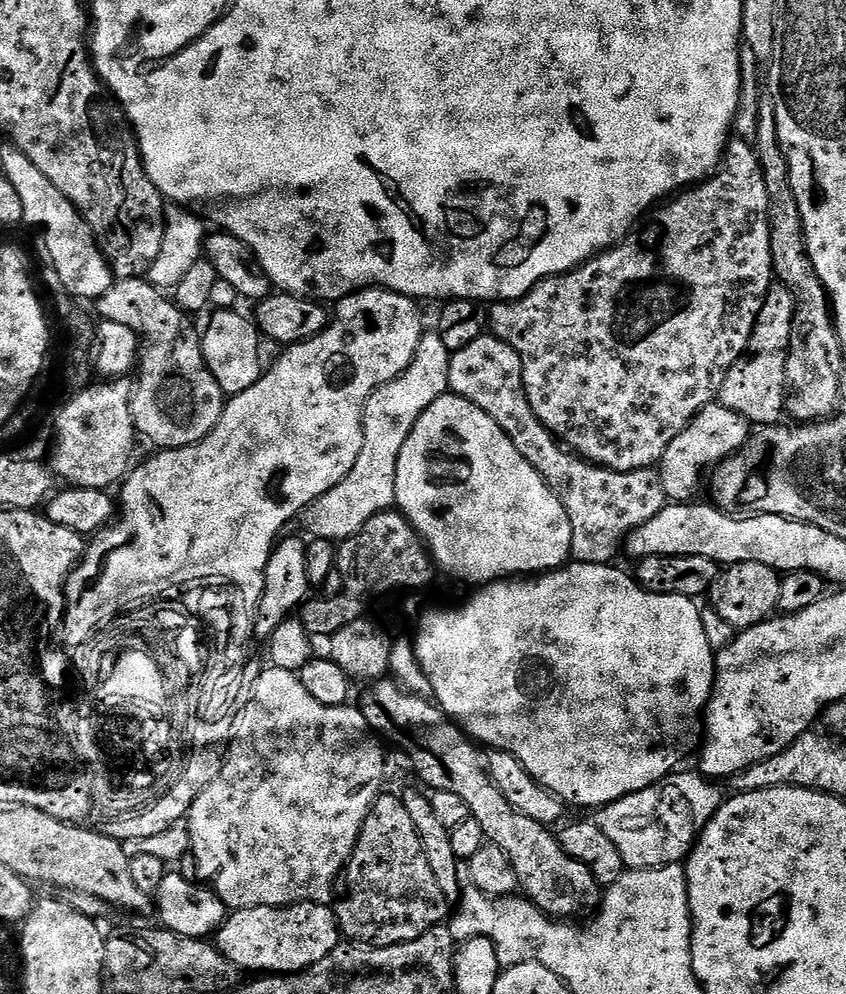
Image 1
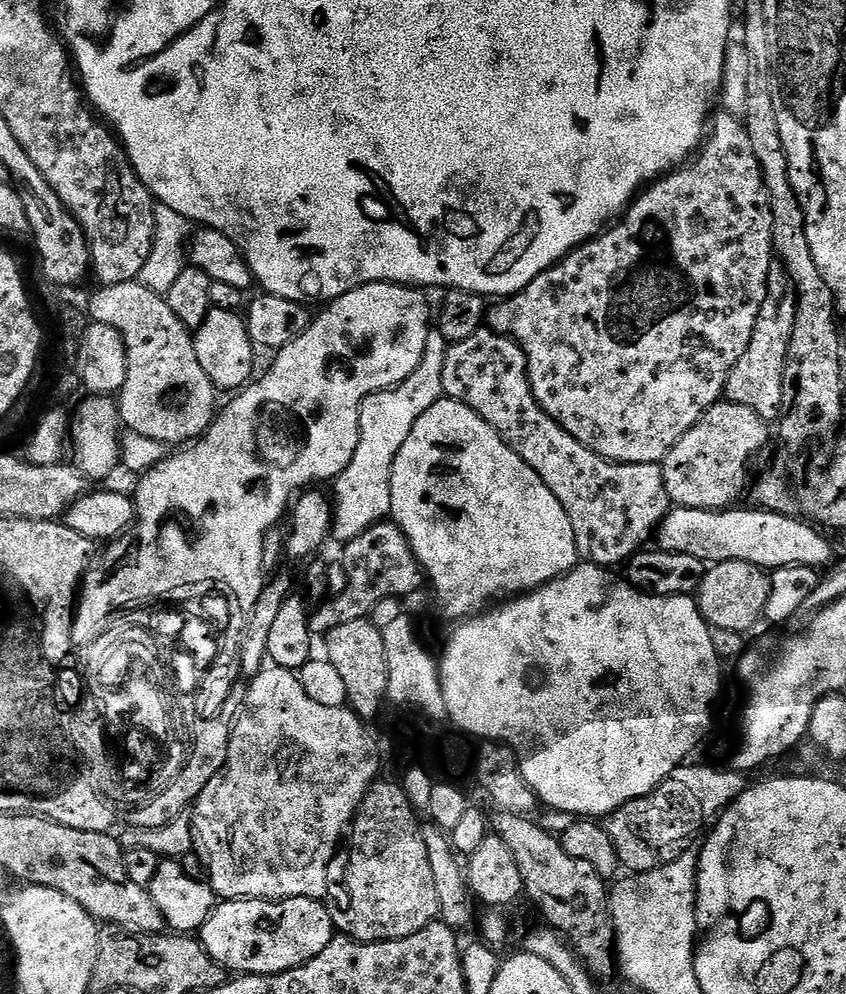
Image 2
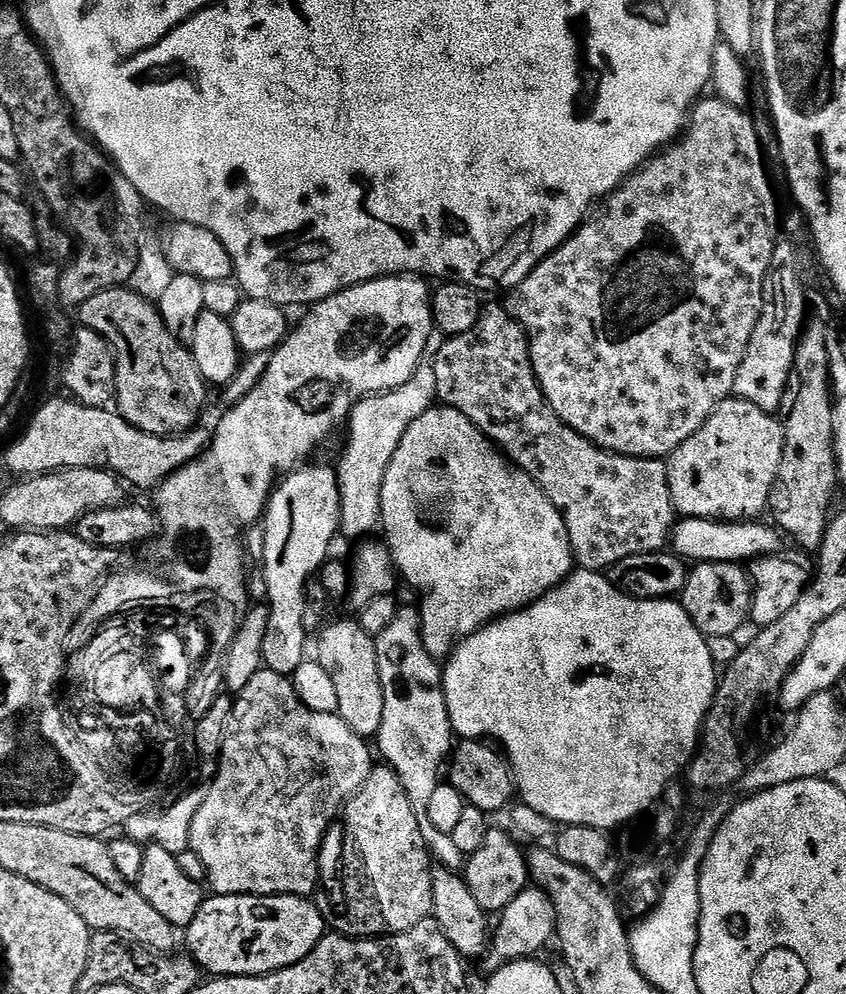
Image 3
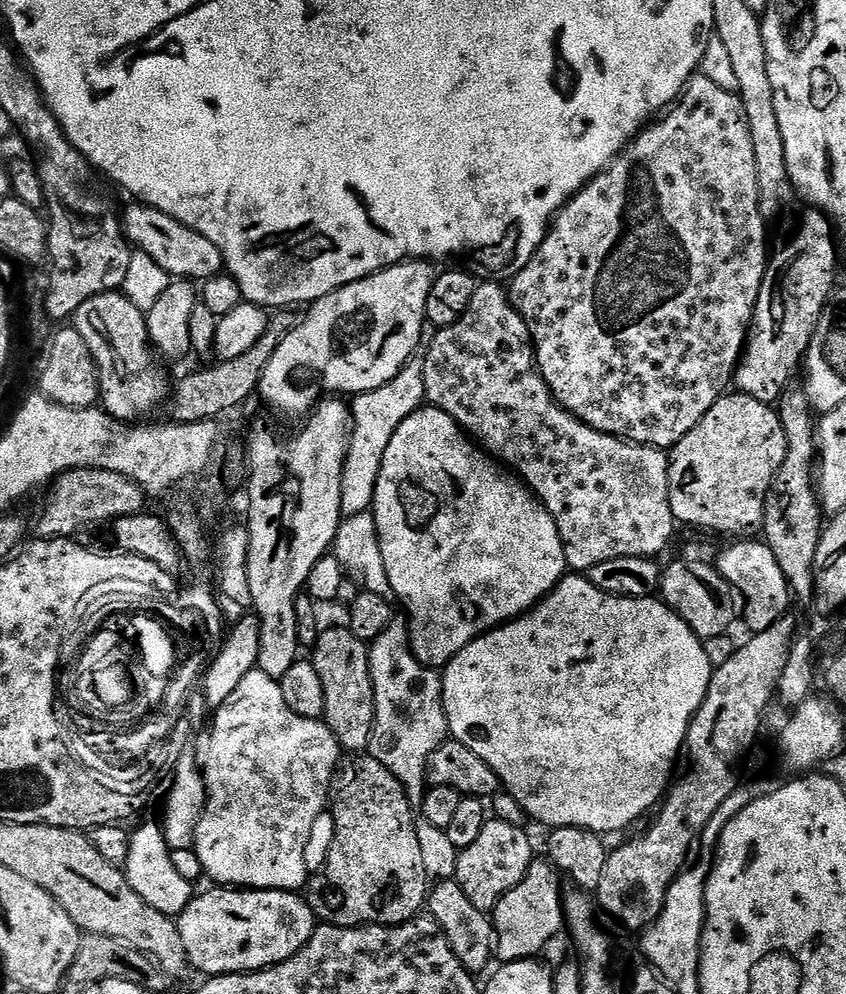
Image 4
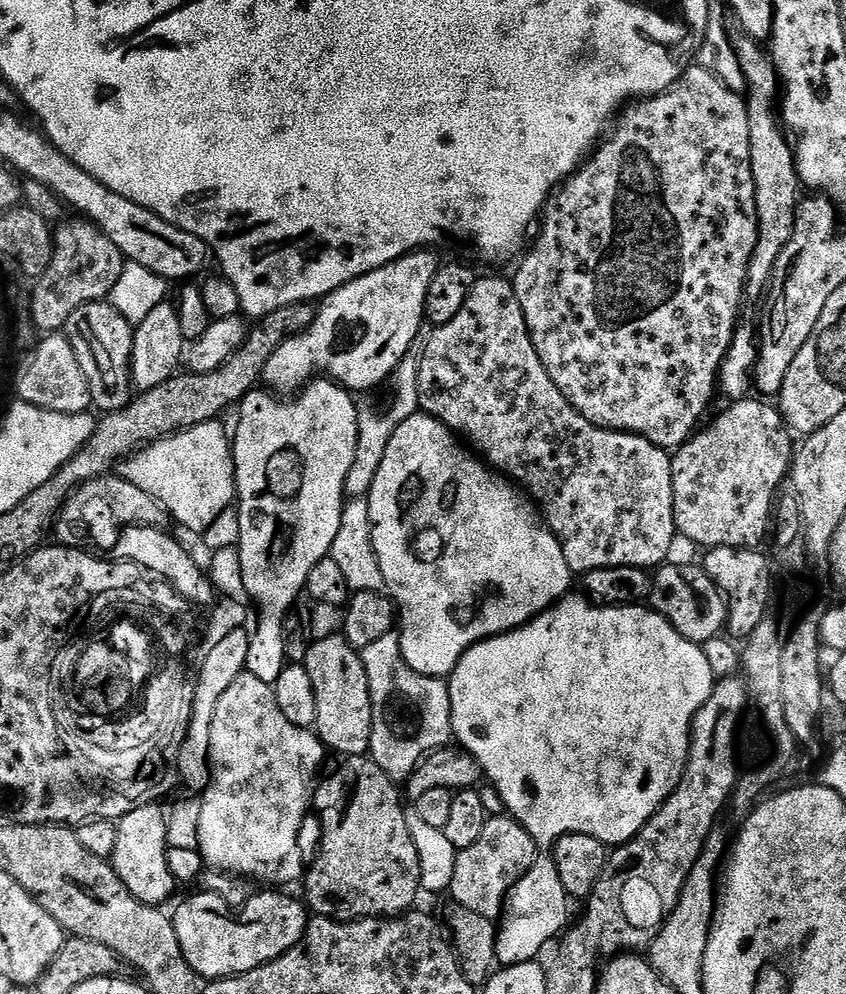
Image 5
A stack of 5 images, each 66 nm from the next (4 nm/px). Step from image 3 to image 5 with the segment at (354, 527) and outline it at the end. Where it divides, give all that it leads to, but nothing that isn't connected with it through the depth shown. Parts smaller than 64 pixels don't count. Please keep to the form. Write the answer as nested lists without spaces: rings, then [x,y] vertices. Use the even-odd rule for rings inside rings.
[[[418,338],[406,350],[402,362],[392,372],[390,385],[392,384],[392,405],[388,412],[380,413],[376,408],[360,408],[360,417],[358,418],[358,450],[354,450],[354,466],[344,479],[344,494],[348,498],[367,497],[368,491],[374,486],[374,474],[378,474],[378,466],[382,466],[382,454],[386,454],[386,446],[406,418],[417,415],[420,412],[420,391],[418,390],[418,374],[422,366],[422,354],[424,353],[425,341]]]

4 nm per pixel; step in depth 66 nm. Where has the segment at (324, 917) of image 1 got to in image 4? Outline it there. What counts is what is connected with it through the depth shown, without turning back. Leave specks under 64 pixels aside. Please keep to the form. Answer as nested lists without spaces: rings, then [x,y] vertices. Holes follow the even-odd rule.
[[[212,886],[209,892],[193,895],[184,913],[178,917],[182,946],[186,946],[189,965],[205,977],[227,976],[233,972],[260,972],[275,964],[294,958],[310,942],[318,927],[318,917],[313,905],[303,900],[303,895],[274,890],[237,890],[231,886]]]

